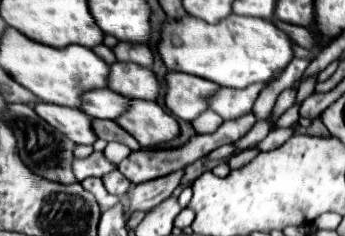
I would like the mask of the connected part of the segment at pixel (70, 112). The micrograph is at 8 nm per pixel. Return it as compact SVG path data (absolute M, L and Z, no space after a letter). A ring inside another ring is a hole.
M36 104L36 114L44 118L52 128L70 138L74 144L94 144L96 134L92 132L92 118L80 108L68 108L58 104Z

